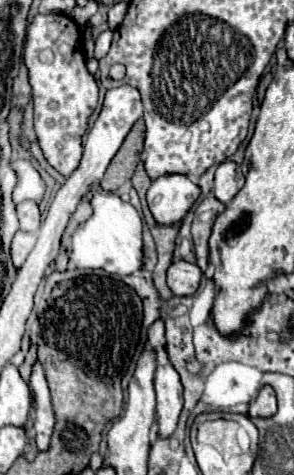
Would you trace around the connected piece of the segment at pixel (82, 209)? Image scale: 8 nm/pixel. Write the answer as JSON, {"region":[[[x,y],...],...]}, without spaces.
{"region":[[[84,198],[84,200],[78,204],[76,212],[72,214],[72,218],[70,218],[70,222],[68,222],[66,230],[64,230],[64,238],[62,238],[62,256],[68,252],[70,236],[72,236],[72,232],[76,230],[76,226],[78,226],[78,224],[82,224],[82,222],[86,222],[90,216],[92,216],[92,206],[90,206],[90,200],[88,200],[88,198]]]}

